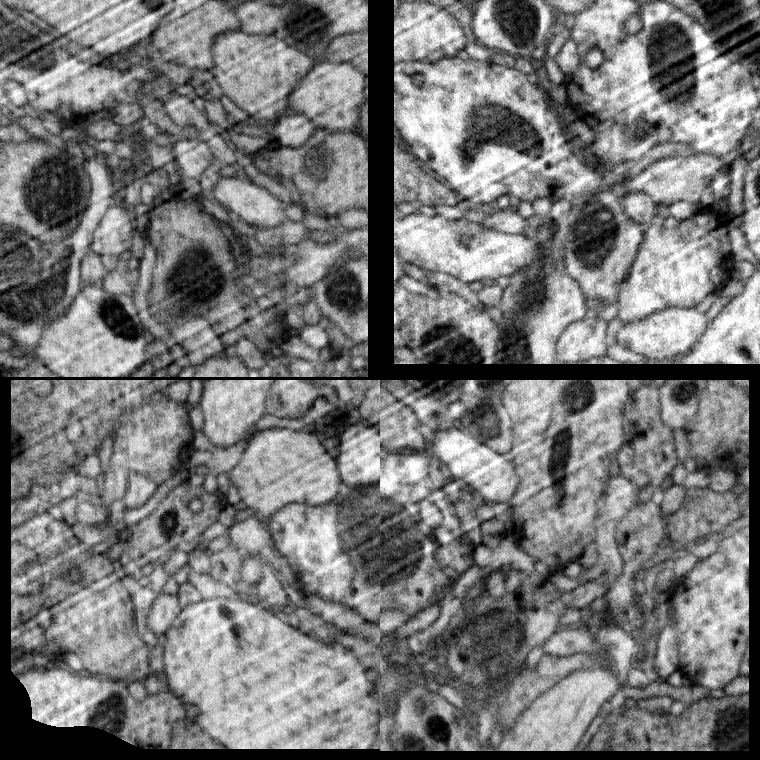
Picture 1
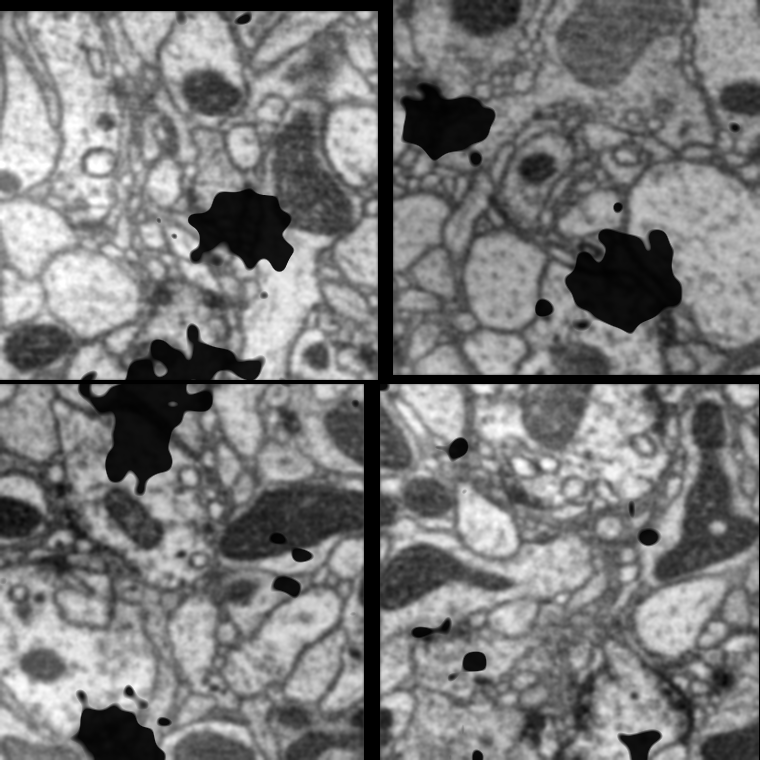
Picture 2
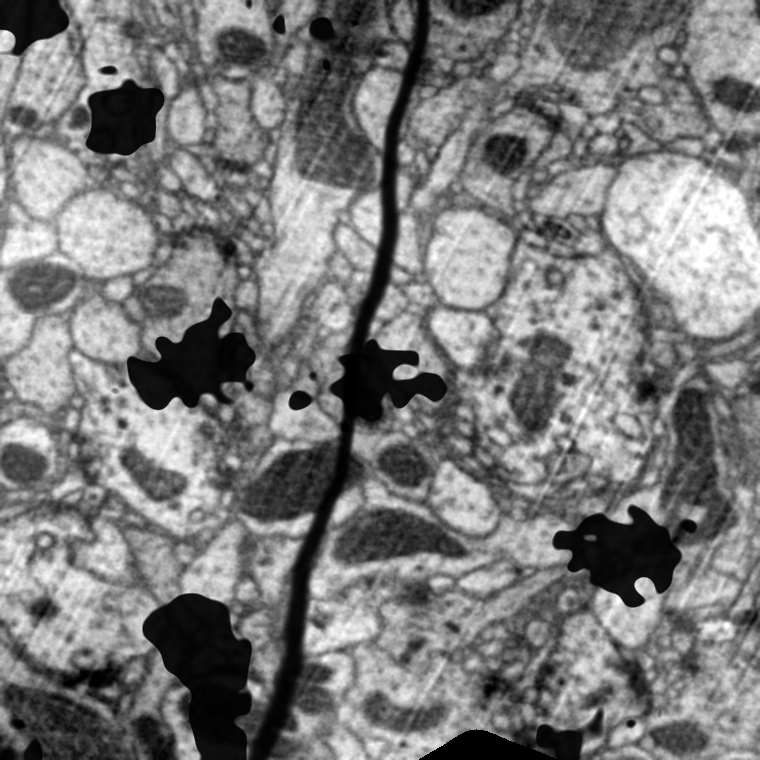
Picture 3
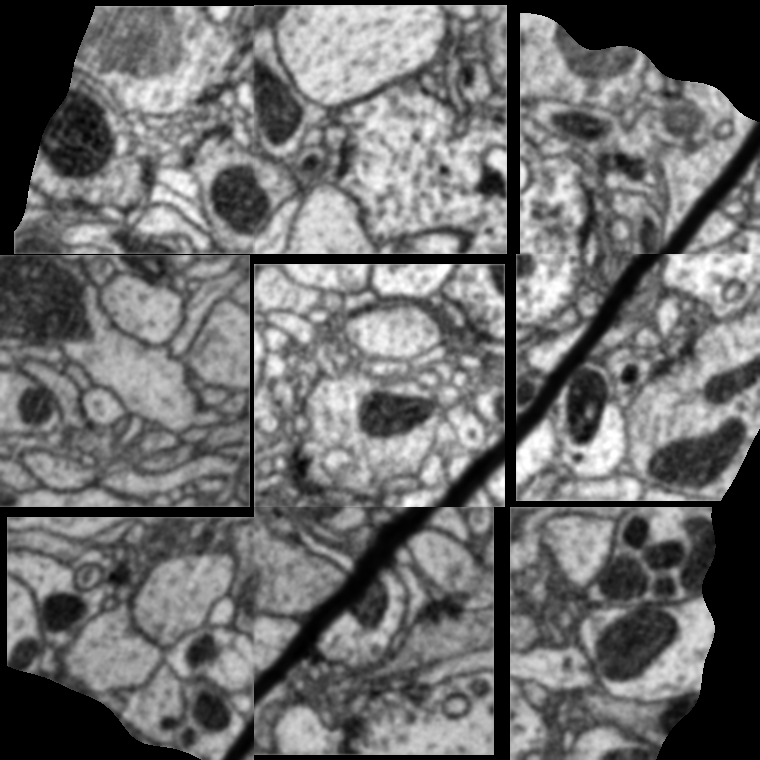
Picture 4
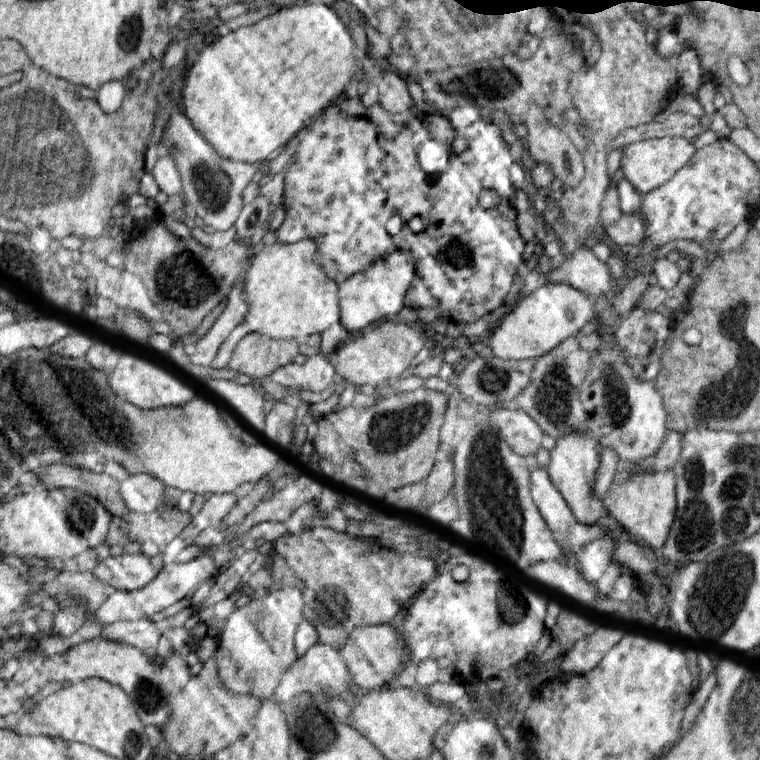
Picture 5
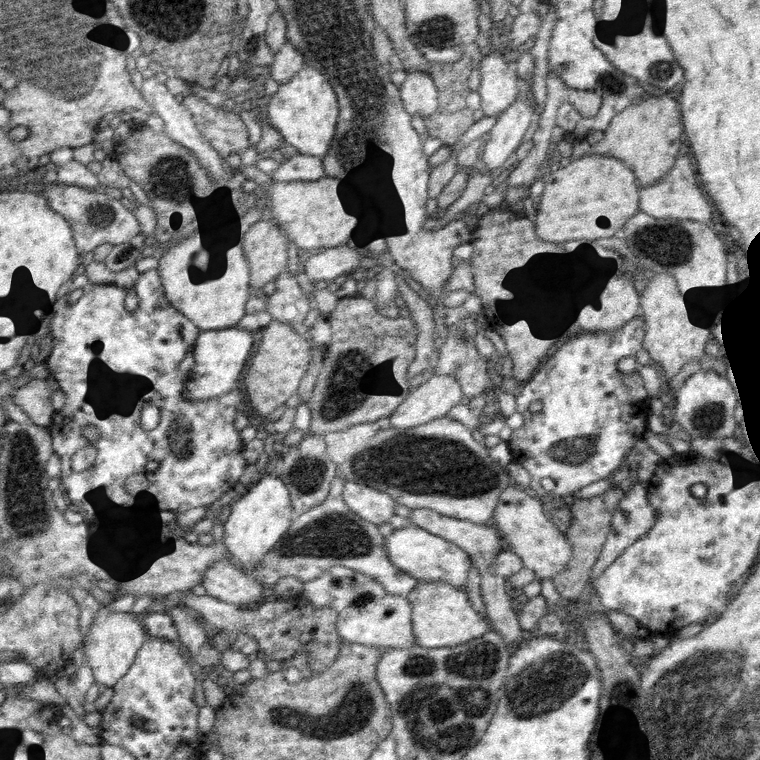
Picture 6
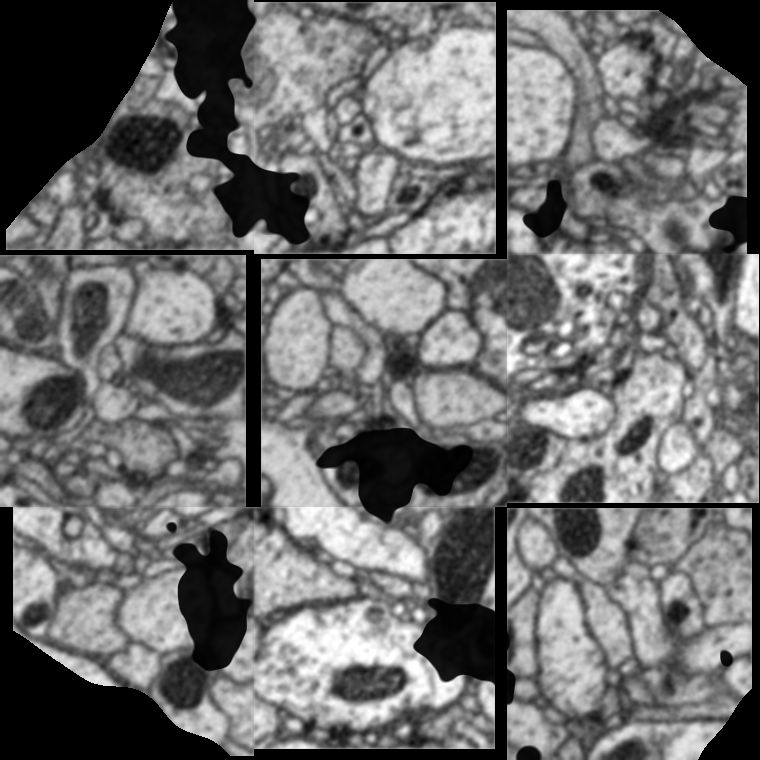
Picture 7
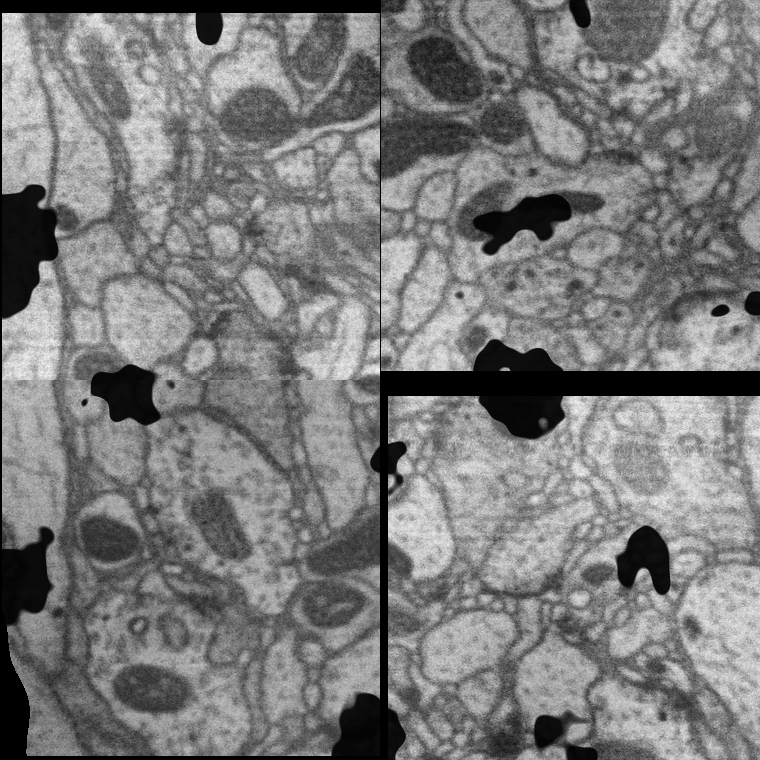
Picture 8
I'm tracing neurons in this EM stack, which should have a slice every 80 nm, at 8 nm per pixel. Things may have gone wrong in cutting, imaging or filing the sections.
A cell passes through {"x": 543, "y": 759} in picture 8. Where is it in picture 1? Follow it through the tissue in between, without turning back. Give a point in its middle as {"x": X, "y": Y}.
{"x": 364, "y": 460}

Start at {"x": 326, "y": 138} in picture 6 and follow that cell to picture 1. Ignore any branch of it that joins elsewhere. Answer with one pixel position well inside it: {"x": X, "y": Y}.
{"x": 101, "y": 338}

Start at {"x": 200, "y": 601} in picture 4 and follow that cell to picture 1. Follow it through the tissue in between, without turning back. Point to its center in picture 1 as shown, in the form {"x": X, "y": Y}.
{"x": 258, "y": 75}

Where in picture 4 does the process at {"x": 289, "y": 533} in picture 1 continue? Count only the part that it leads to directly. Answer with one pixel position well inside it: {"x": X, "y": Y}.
{"x": 403, "y": 157}

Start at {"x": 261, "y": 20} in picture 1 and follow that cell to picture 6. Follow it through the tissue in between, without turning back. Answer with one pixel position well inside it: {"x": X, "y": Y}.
{"x": 677, "y": 196}

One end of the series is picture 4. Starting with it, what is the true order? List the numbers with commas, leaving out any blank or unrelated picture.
4, 5, 6, 3, 2, 7, 8, 1

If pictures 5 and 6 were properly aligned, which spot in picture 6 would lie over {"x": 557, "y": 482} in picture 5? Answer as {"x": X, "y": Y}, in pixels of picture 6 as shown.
{"x": 418, "y": 532}

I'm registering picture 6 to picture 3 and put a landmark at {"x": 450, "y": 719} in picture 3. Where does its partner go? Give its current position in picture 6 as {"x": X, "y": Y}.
{"x": 290, "y": 729}

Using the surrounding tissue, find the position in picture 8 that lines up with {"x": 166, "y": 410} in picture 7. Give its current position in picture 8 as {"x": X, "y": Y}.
{"x": 325, "y": 217}

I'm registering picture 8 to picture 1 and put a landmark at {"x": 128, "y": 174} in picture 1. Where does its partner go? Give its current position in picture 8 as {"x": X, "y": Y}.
{"x": 237, "y": 184}

